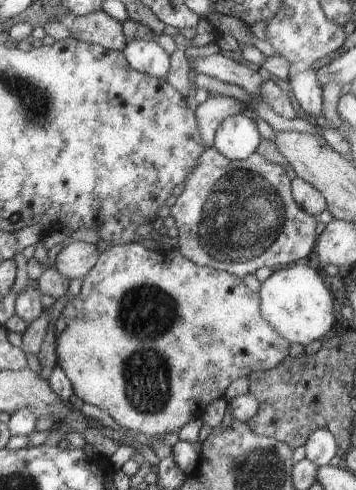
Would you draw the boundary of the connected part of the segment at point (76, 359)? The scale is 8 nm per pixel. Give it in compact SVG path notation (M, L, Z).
M129 243L112 246L101 253L96 267L93 267L84 278L79 293L65 305L59 319L55 321L55 345L57 345L55 351L58 366L63 369L71 381L74 393L83 402L106 411L117 425L133 434L143 433L148 437L159 438L168 433L178 433L183 425L199 417L201 411L205 411L215 399L219 399L235 379L238 380L239 377L247 376L247 373L253 371L277 367L289 356L291 343L269 323L262 311L260 296L245 285L243 278L225 271L199 266L178 251L153 251L148 250L148 246L144 243Z

